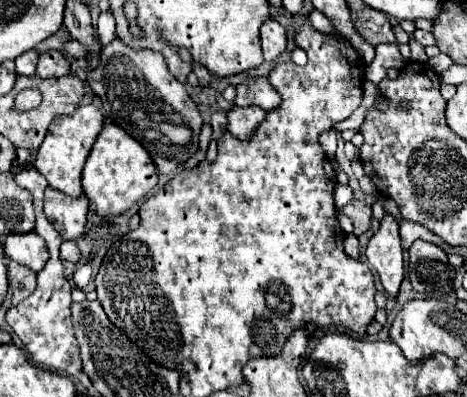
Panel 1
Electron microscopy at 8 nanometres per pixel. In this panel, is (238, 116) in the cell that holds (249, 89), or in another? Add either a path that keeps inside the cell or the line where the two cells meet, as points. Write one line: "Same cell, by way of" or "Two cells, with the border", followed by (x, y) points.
Two cells, with the border (234, 104), (237, 104), (241, 107), (246, 107), (249, 105), (258, 105), (260, 108), (263, 108), (266, 112)

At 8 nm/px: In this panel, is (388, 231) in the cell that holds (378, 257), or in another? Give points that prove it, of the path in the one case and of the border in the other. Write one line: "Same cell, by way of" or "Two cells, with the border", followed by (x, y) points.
Same cell, by way of (383, 244)

